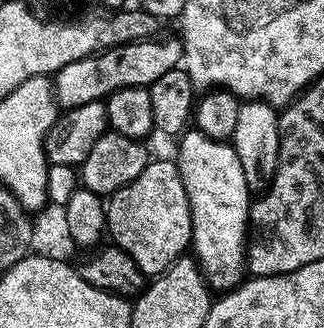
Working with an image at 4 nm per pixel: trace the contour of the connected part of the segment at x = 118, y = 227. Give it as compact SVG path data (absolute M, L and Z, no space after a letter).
M151 160L132 184L124 184L124 188L109 195L105 207L106 230L109 237L110 234L114 237L113 245L128 252L147 276L164 273L187 253L191 245L192 216L177 161Z

